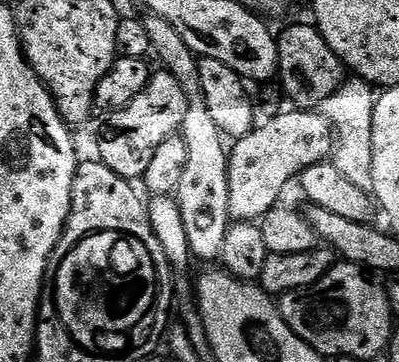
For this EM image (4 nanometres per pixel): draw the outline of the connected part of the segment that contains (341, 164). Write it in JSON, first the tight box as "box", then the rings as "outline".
{"box":[320,76,376,192],"outline":[[[354,76],[343,82],[340,89],[328,100],[324,100],[320,107],[320,113],[326,117],[334,129],[335,143],[332,161],[356,188],[370,192],[374,188],[372,166],[374,149],[372,148],[372,120],[374,119],[374,104],[376,101],[375,87]]]}

